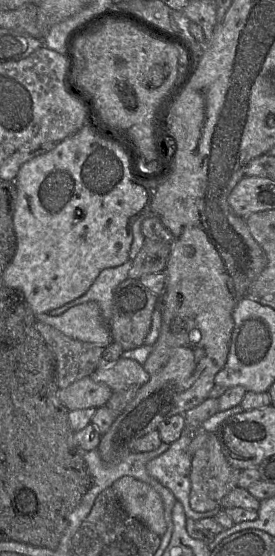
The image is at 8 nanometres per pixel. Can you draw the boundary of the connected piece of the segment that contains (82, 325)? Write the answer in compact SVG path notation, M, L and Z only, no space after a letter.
M94 301L74 306L59 316L44 313L35 315L35 318L78 341L96 344L103 348L113 341L101 309Z

